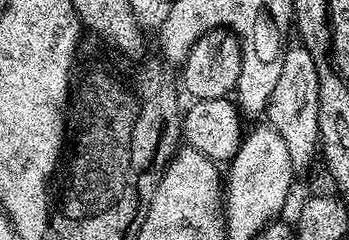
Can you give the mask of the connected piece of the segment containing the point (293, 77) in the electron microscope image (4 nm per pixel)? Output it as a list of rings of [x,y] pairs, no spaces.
[[[300,42],[285,47],[282,58],[282,74],[270,94],[266,109],[267,123],[282,136],[286,142],[290,162],[296,170],[308,168],[312,159],[317,159],[318,145],[321,141],[318,130],[318,72],[314,60]]]

